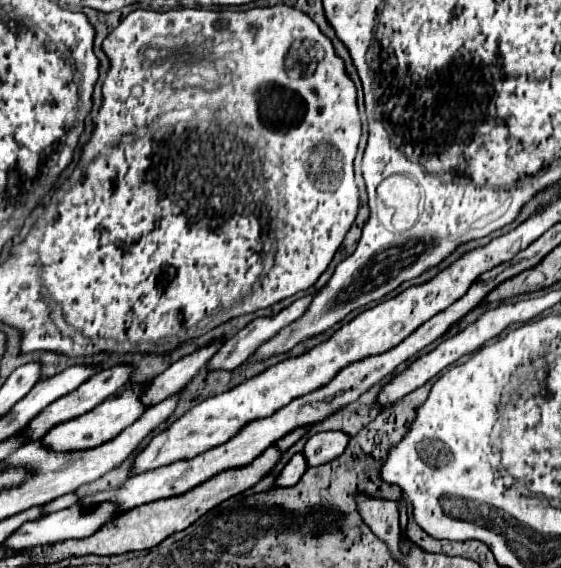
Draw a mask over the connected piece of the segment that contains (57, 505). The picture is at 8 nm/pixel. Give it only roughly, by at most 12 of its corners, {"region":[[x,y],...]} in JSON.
{"region":[[76,493],[62,495],[46,505],[46,515],[72,507]]}

